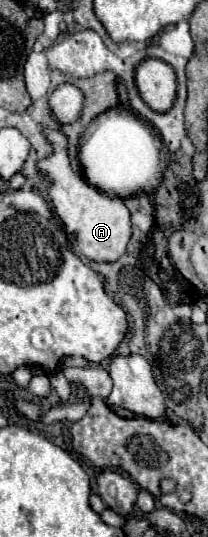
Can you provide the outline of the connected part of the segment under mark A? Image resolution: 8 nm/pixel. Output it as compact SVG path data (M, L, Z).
M46 131L46 137L54 145L54 155L38 161L38 167L50 179L50 201L54 205L56 215L62 219L66 233L74 239L82 251L82 255L90 261L116 261L126 253L126 245L132 237L130 213L122 199L108 197L96 187L88 185L88 181L70 167L66 153L66 137L60 131Z

